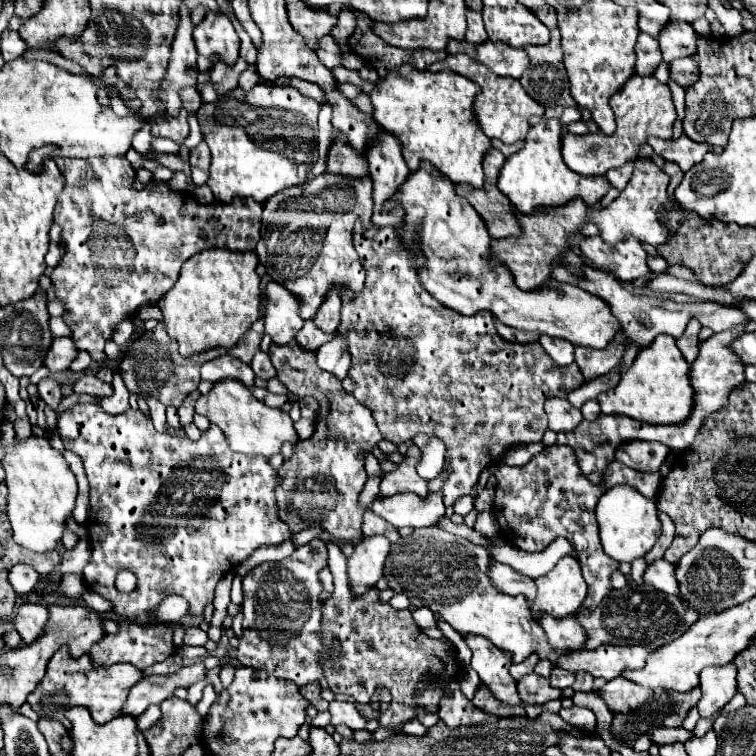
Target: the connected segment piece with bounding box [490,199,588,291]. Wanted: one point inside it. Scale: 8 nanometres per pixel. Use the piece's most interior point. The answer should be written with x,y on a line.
545,232

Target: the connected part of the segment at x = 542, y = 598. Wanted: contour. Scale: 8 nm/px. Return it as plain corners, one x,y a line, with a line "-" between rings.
570,555
562,557
552,571
538,577
536,587
538,593
532,603
532,613
546,613
552,617
574,615
586,593
580,563

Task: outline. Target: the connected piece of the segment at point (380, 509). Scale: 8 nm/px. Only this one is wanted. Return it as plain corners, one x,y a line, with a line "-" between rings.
400,493
396,497
376,497
372,511
398,527
434,527
444,515
444,503
440,493
430,497
416,497
412,493

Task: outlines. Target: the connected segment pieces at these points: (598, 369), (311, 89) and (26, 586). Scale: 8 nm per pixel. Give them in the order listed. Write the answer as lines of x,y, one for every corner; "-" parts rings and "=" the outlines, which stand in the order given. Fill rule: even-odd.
620,333
608,349
588,349
588,347
576,347
574,351
574,361
580,367
580,373
584,375
584,381
590,381
594,377
606,375
612,371
624,353
624,343
626,343
626,333
=
261,78
260,82
266,85
290,85
298,89
303,95
317,100
320,104
324,96
324,93
316,84
301,79
278,78
275,81
268,81
=
14,565
8,573
8,581
12,583
12,587
18,595
28,595
34,589
34,585
38,583
38,579
40,579
40,575
32,565

